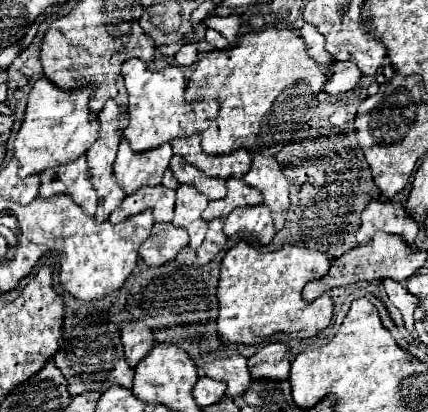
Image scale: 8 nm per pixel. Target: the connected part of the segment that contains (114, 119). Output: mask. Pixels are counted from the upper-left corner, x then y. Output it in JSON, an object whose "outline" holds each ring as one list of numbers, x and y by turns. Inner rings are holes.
{"outline":[[113,99,107,101,105,109,99,113,99,137,95,141,95,145,89,149,87,153,87,163,89,163,89,175,91,175,91,183,97,191,97,197,99,197,99,207,97,207,97,223,103,223,109,219,109,215,113,213,113,209,117,209,117,205,121,203,121,199,125,197,125,193,121,191,121,187,117,185,115,177,113,177,113,161,115,161,115,155,117,155,117,147,123,139,123,133,119,131,119,119,123,115,123,109,119,105,115,105]]}

